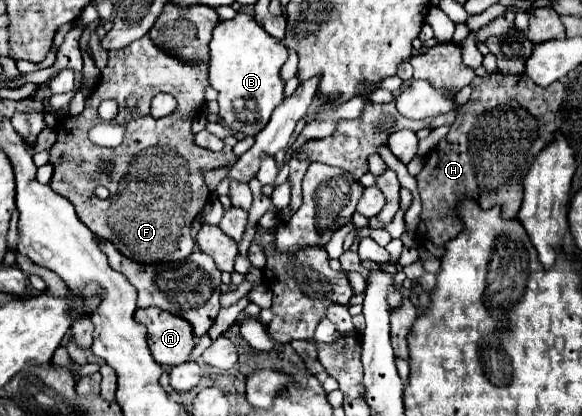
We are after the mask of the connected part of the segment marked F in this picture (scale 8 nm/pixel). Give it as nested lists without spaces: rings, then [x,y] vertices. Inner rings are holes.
[[[141,37],[139,41],[133,41],[131,45],[125,45],[123,49],[109,51],[109,61],[107,67],[101,71],[101,79],[97,89],[91,93],[91,97],[85,103],[85,111],[79,117],[63,117],[57,125],[57,143],[51,149],[51,163],[55,165],[55,173],[51,179],[51,189],[65,199],[69,199],[75,205],[77,217],[101,239],[109,239],[115,243],[115,247],[129,259],[137,263],[157,263],[157,261],[181,261],[193,253],[195,241],[191,239],[191,223],[193,219],[201,213],[205,203],[211,197],[211,191],[205,185],[203,173],[207,169],[219,169],[219,167],[231,167],[237,163],[237,155],[233,151],[209,151],[193,141],[193,131],[191,131],[191,121],[193,117],[203,111],[205,97],[203,91],[209,85],[207,81],[207,63],[203,61],[185,61],[177,55],[171,55],[157,47],[151,37]],[[157,93],[169,93],[177,99],[177,107],[173,113],[153,119],[149,107],[151,101]],[[135,95],[137,105],[135,109],[127,107],[127,97]],[[103,99],[115,99],[119,103],[119,115],[113,119],[117,125],[125,125],[125,137],[123,143],[115,149],[105,149],[97,147],[89,141],[87,131],[101,123],[101,117],[97,115],[97,107]],[[109,159],[115,163],[113,171],[99,173],[97,171],[97,161]],[[97,185],[105,185],[111,191],[111,197],[101,201],[93,195],[93,189]]]

